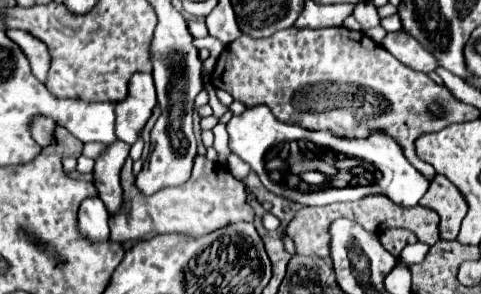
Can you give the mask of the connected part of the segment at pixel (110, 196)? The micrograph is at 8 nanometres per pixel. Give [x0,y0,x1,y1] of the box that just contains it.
[94,141,130,215]

